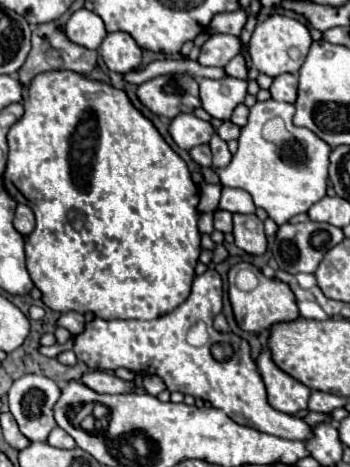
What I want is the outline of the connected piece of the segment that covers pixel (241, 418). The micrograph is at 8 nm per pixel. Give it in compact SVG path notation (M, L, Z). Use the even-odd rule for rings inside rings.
M208 270L202 276L196 276L192 282L192 292L172 314L166 314L154 322L142 320L100 320L94 318L86 324L86 330L74 340L74 354L92 370L110 370L128 368L138 374L156 374L164 380L170 392L178 390L182 394L192 394L194 398L208 400L214 408L226 410L238 424L254 426L266 434L278 438L310 438L310 426L302 418L294 418L274 410L268 402L264 382L256 368L256 362L250 356L250 346L240 336L228 332L216 332L212 320L222 312L222 278L216 270ZM196 322L208 326L210 342L230 342L236 350L234 358L228 362L216 362L210 356L210 344L196 348L186 342L186 334Z

